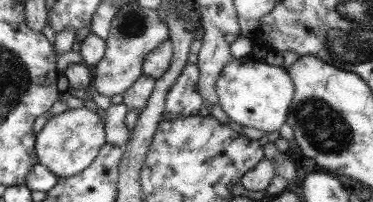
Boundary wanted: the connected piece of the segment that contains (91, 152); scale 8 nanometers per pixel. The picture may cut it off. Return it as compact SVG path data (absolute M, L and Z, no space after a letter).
M85 107L65 108L53 113L41 130L35 135L34 151L37 163L47 168L57 178L79 174L87 168L105 143L104 124L97 112Z

